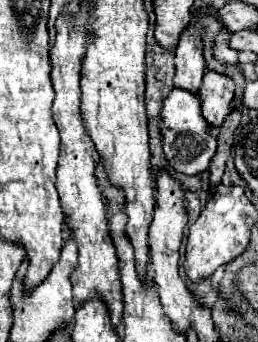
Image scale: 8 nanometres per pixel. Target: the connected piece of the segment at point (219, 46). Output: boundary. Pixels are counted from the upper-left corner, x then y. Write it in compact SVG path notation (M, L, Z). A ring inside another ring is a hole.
M220 32L216 38L214 38L214 48L212 48L212 52L214 52L214 58L218 60L218 62L222 62L222 64L236 64L238 62L238 52L236 50L232 50L230 46L228 46L228 36L230 36L230 32Z

